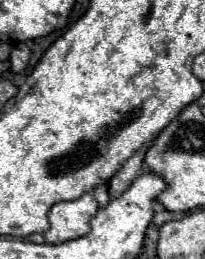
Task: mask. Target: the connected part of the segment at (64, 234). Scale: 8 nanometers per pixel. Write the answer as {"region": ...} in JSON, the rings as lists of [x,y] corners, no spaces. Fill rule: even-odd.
{"region":[[[91,193],[81,195],[75,201],[63,201],[51,209],[51,229],[43,235],[47,243],[65,243],[79,239],[91,231],[91,219],[97,213],[97,201]]]}

